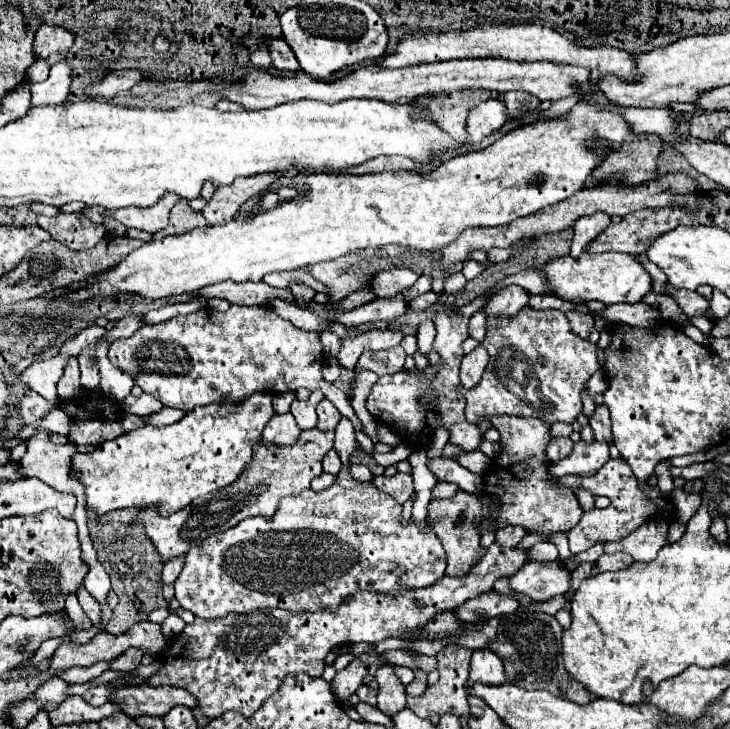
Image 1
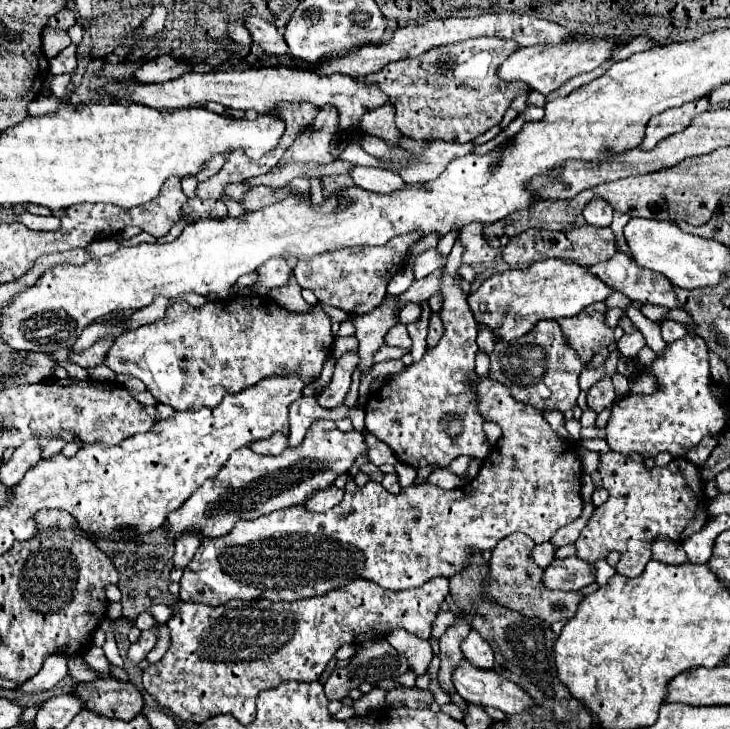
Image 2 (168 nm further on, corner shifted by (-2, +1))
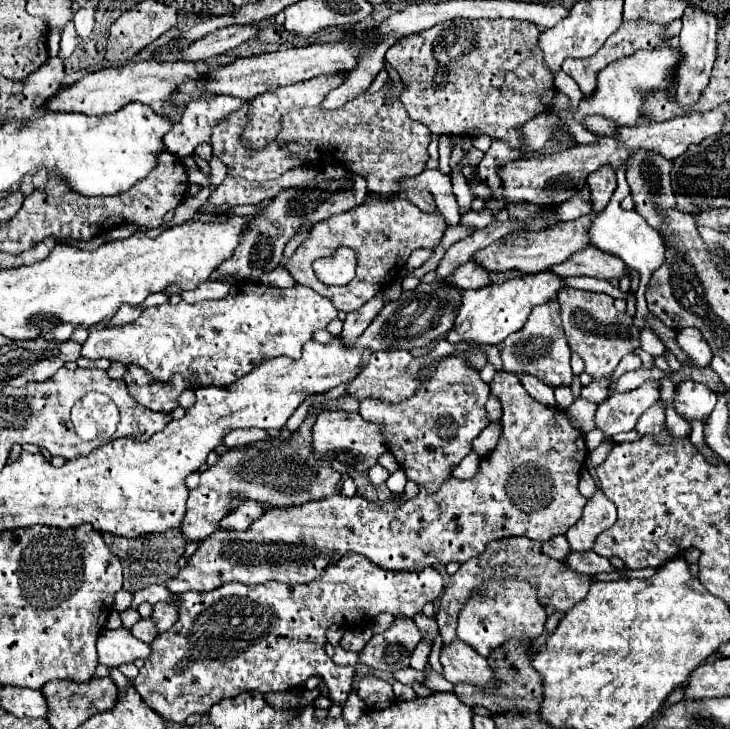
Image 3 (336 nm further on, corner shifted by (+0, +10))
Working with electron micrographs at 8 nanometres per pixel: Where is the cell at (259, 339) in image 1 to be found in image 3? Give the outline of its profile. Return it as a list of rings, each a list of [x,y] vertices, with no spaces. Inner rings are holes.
[[[239,280],[221,300],[203,300],[197,304],[187,304],[181,300],[179,304],[161,304],[147,308],[133,324],[117,328],[95,328],[89,332],[89,338],[81,346],[81,356],[87,360],[109,358],[123,364],[133,362],[145,368],[159,382],[169,380],[173,374],[183,374],[185,378],[197,376],[201,386],[227,386],[249,374],[267,358],[299,358],[303,344],[313,338],[313,330],[327,328],[333,318],[337,318],[337,308],[331,304],[331,300],[307,286],[295,284],[291,288],[271,288],[263,284],[245,284]]]

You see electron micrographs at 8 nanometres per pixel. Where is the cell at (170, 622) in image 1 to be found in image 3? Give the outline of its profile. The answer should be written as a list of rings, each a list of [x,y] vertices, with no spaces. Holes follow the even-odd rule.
[[[127,628],[103,630],[97,640],[99,664],[107,668],[119,668],[121,664],[135,662],[137,658],[147,658],[151,646],[137,640]]]

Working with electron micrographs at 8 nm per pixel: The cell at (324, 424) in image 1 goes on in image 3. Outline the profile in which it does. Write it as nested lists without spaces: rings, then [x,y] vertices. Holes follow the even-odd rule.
[[[379,292],[377,296],[373,296],[373,300],[365,302],[365,306],[349,312],[347,320],[343,324],[343,332],[341,332],[341,338],[345,340],[345,344],[349,344],[349,346],[355,344],[357,338],[365,332],[365,328],[381,312],[383,306],[385,306],[385,298],[383,298],[383,292]]]

